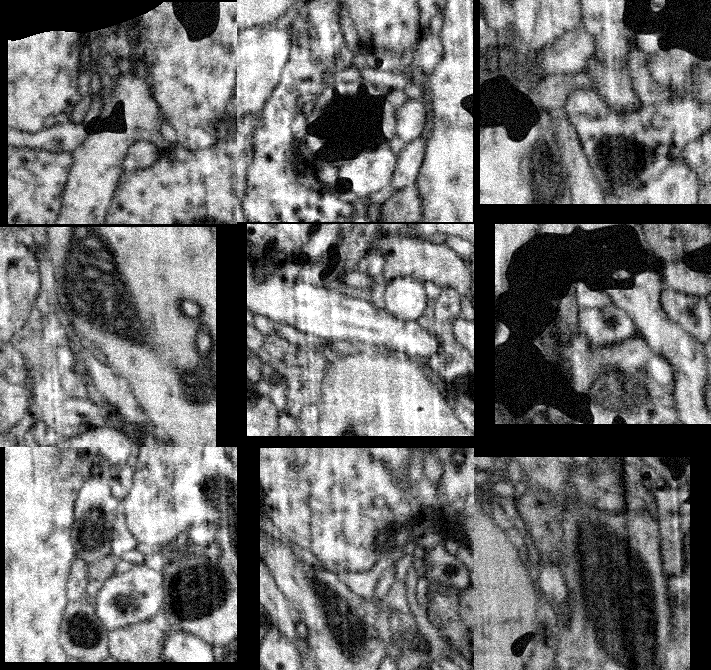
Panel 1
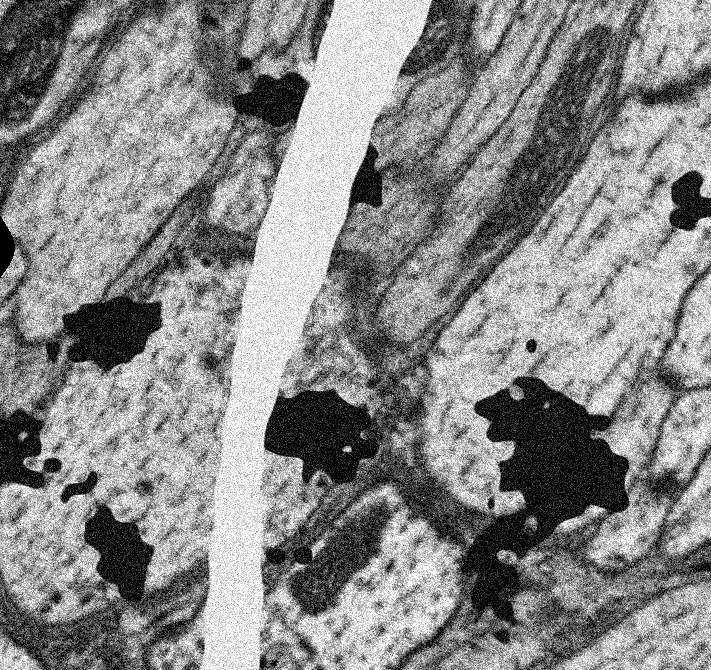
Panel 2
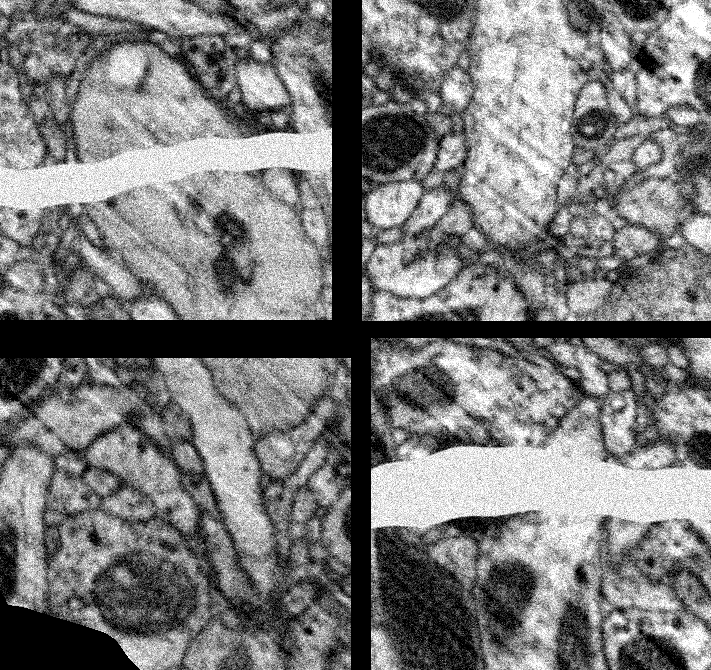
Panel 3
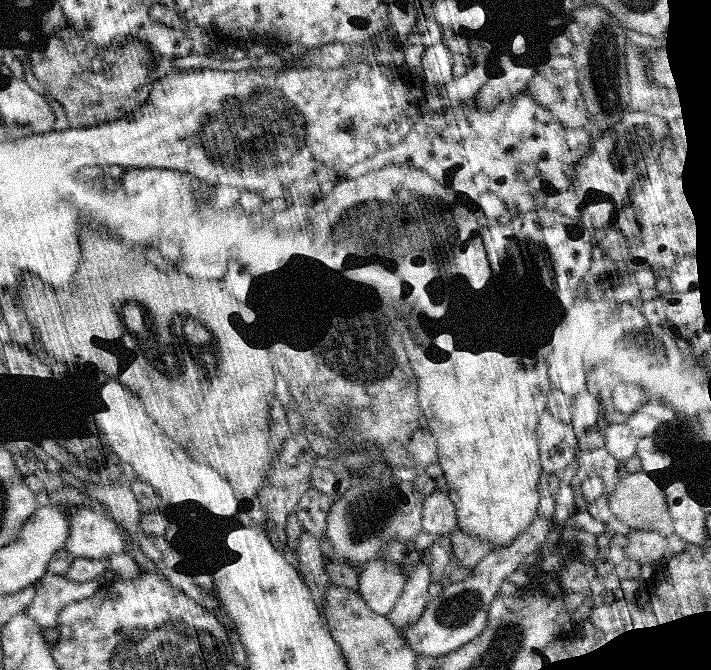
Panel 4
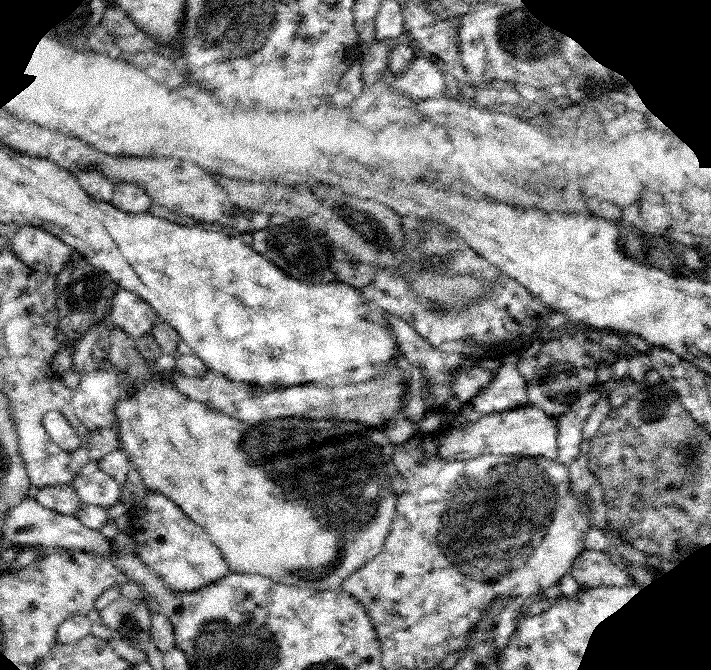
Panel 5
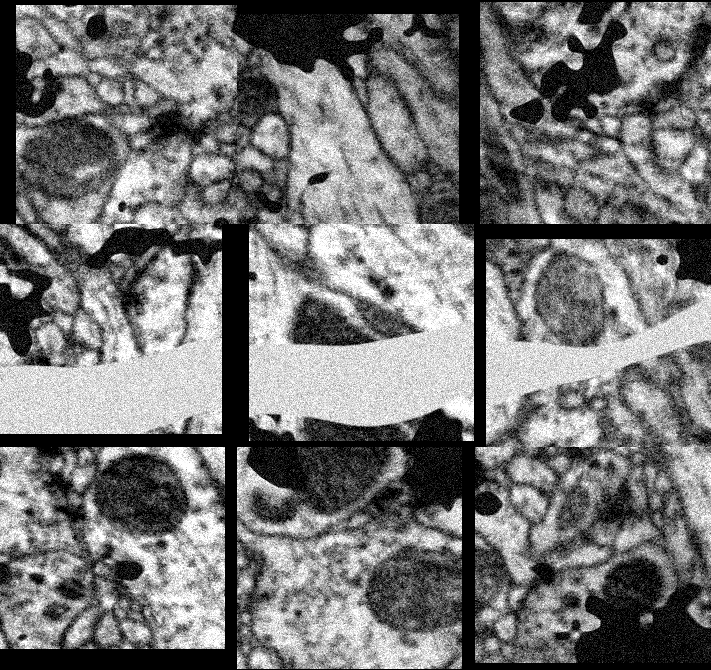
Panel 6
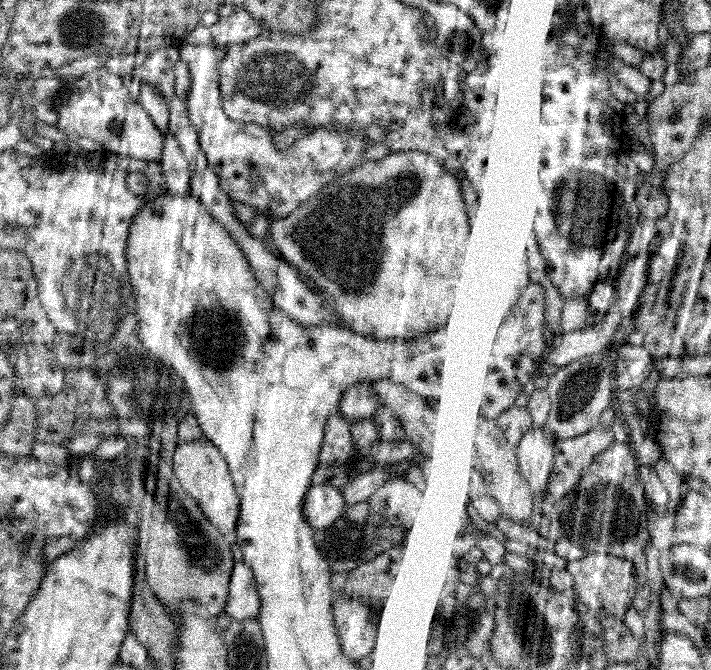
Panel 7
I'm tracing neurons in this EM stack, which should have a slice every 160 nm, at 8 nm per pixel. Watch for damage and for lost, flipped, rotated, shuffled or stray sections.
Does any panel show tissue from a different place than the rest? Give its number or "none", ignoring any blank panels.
2

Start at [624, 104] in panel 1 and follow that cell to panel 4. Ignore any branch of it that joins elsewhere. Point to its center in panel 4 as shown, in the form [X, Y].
[437, 60]

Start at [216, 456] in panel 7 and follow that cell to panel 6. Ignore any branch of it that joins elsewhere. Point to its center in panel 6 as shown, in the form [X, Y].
[389, 115]

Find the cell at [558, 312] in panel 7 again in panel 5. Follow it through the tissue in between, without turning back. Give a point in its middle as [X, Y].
[464, 533]

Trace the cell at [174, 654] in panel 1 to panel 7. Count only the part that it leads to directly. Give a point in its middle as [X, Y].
[681, 662]

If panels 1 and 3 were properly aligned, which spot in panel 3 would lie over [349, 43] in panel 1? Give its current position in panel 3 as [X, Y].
[381, 75]

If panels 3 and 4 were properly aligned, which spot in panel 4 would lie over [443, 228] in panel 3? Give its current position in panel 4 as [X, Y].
[447, 590]

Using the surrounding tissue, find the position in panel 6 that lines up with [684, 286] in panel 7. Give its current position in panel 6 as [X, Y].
[31, 451]

